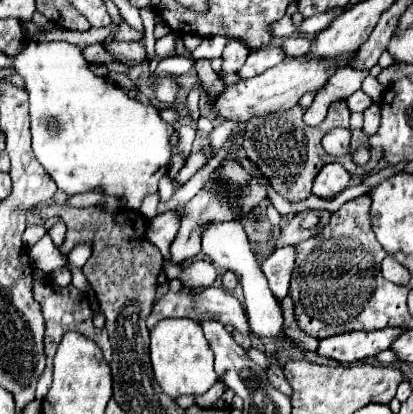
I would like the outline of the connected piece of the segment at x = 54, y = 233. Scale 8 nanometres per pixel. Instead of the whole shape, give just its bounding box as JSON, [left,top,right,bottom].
[48,221,66,249]

